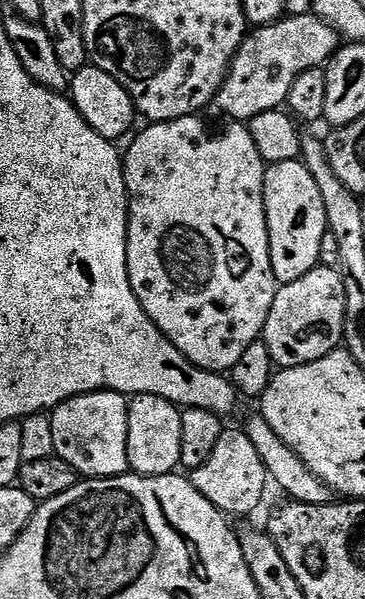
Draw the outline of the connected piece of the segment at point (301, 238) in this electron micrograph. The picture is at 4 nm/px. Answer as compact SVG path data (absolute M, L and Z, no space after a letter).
M302 161L276 162L266 167L263 176L263 203L269 232L271 270L275 273L276 283L301 280L301 276L305 276L305 272L320 265L321 240L328 237L329 234L325 216L325 200L321 200L321 188L317 188L317 180L313 180L309 168L304 166Z

